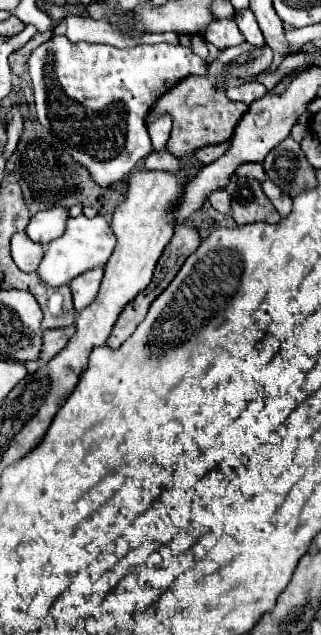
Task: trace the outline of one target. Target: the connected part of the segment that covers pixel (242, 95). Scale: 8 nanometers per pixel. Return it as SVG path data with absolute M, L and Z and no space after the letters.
M247 82L247 84L239 84L239 86L233 86L233 88L227 88L225 94L227 94L229 100L251 104L253 100L257 100L259 96L265 94L265 86L261 82Z

